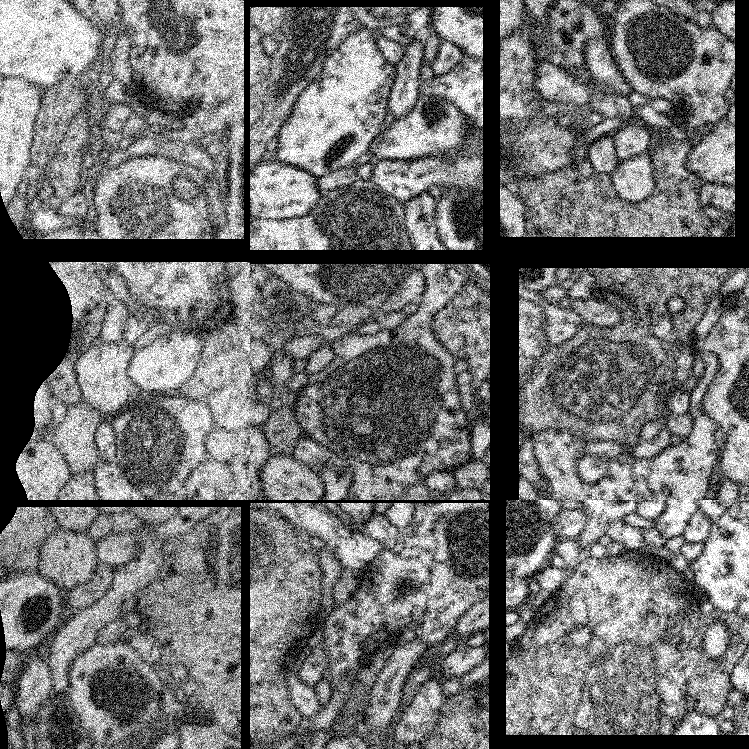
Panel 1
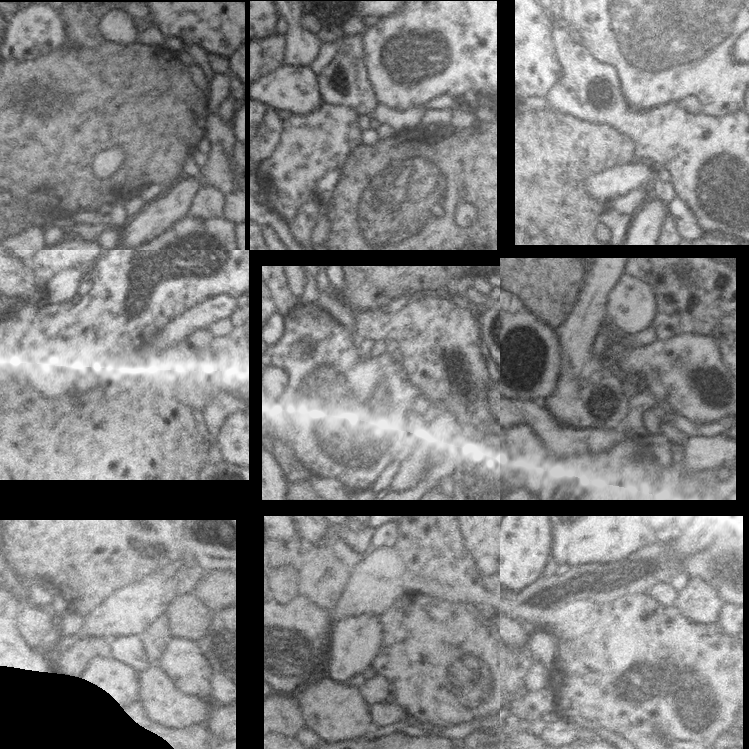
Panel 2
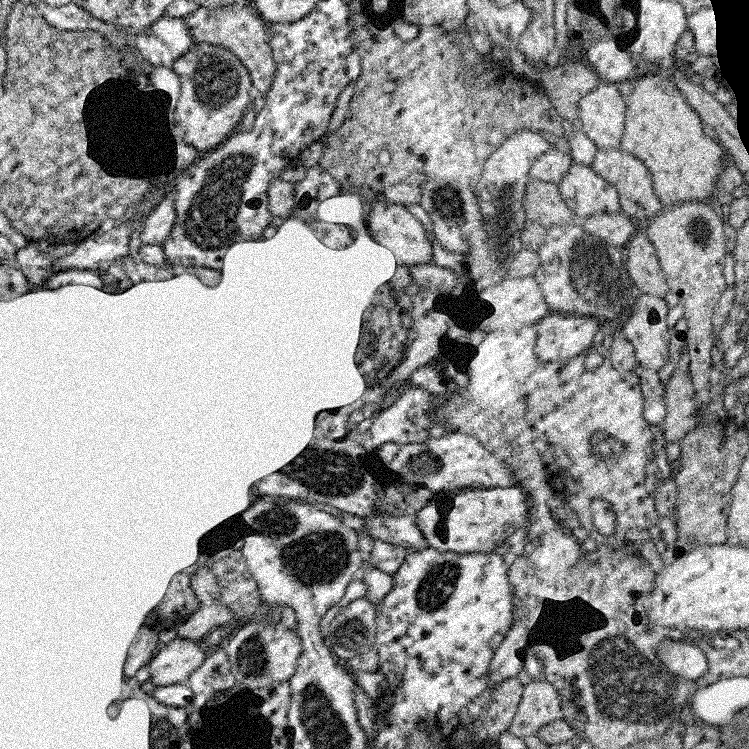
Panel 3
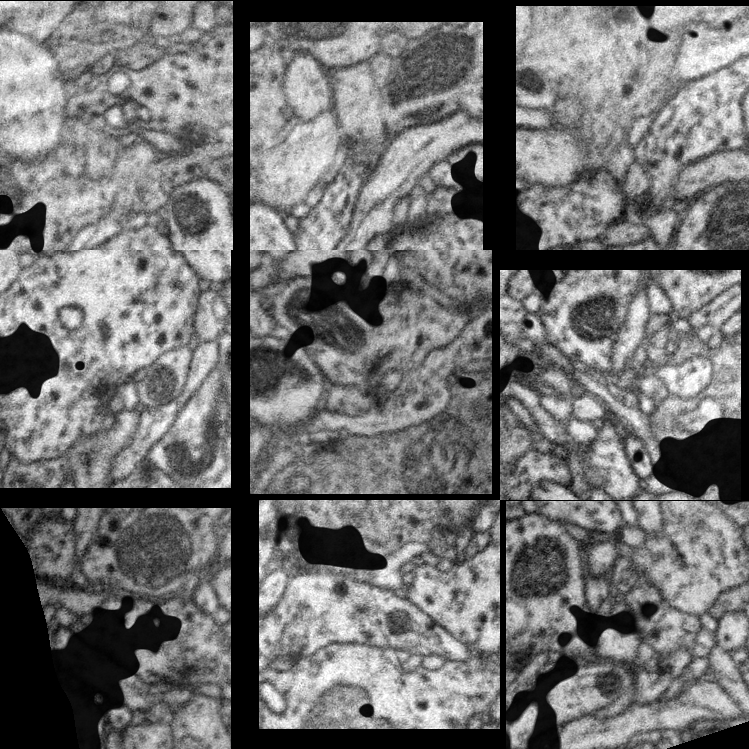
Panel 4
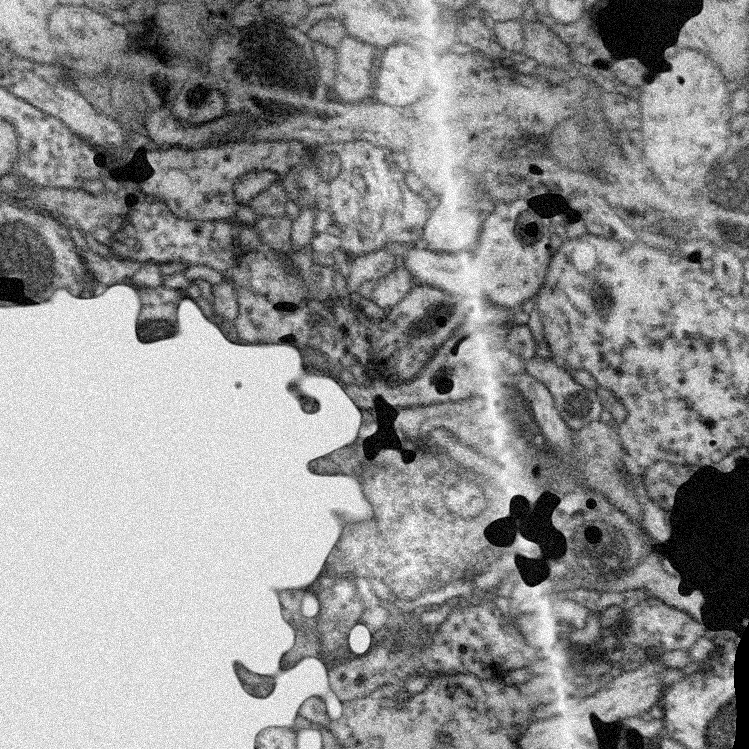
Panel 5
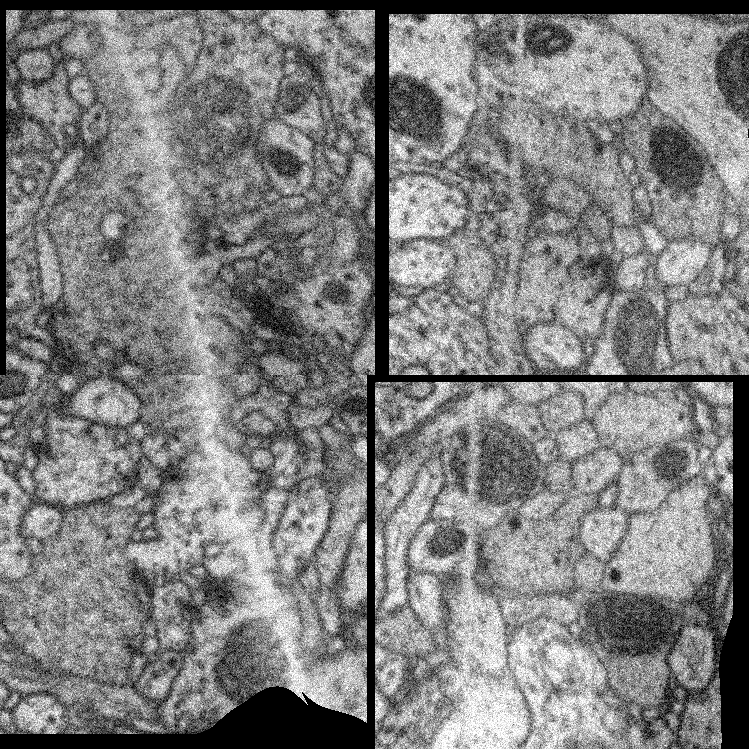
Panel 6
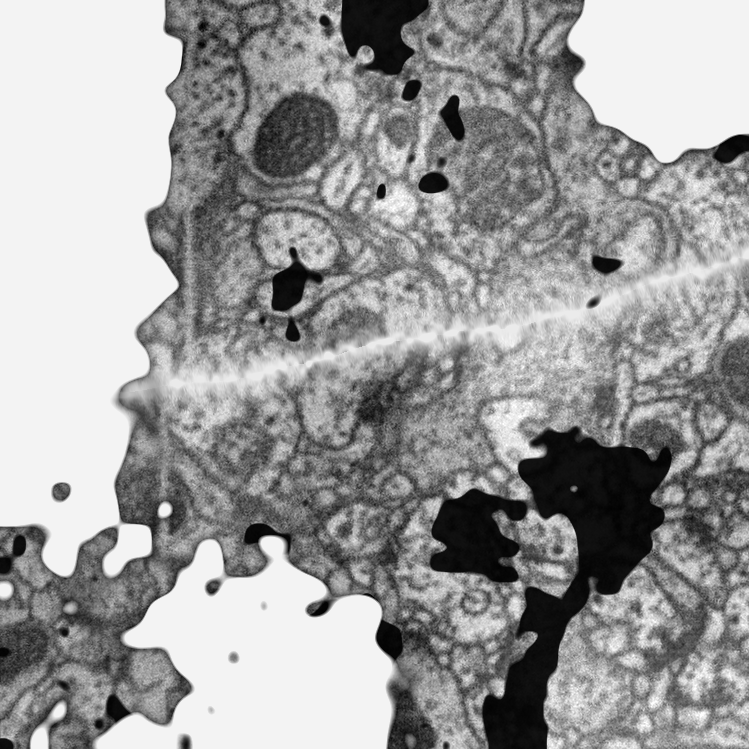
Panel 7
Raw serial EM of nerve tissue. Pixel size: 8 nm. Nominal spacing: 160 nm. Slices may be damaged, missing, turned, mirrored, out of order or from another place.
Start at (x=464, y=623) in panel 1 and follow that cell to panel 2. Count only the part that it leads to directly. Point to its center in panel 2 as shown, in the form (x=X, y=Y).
(x=167, y=208)

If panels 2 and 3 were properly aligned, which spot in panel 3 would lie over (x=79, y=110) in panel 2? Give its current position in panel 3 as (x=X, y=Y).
(x=52, y=113)

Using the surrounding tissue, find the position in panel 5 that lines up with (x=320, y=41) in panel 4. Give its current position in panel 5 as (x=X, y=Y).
(x=382, y=25)

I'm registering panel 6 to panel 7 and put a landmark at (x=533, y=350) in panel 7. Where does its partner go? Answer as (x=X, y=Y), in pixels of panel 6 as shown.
(x=137, y=319)

